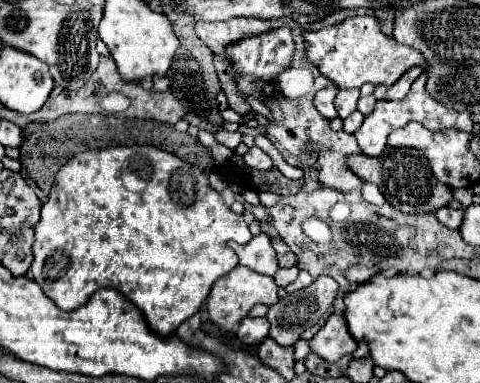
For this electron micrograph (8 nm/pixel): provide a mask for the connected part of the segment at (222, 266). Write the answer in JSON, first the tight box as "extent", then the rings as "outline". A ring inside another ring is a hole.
{"extent":[30,146,252,336],"outline":[[[110,146],[110,148],[102,148],[102,150],[86,150],[74,158],[70,158],[56,174],[54,186],[48,194],[48,202],[42,204],[42,216],[40,222],[34,228],[34,244],[32,244],[32,254],[34,254],[34,262],[30,268],[30,276],[42,286],[42,290],[46,292],[48,298],[52,298],[56,302],[58,308],[62,310],[74,310],[78,306],[84,304],[86,298],[92,296],[92,292],[96,292],[98,288],[116,288],[118,292],[122,292],[132,304],[136,304],[150,330],[158,336],[170,336],[174,334],[174,330],[192,314],[196,314],[200,310],[200,306],[204,304],[212,284],[222,278],[224,274],[228,274],[236,264],[238,264],[238,256],[236,252],[228,246],[230,240],[238,242],[238,244],[246,244],[252,238],[248,224],[244,220],[244,216],[232,212],[222,196],[210,186],[208,176],[194,164],[180,160],[178,156],[164,152],[160,148],[154,146]]]}

